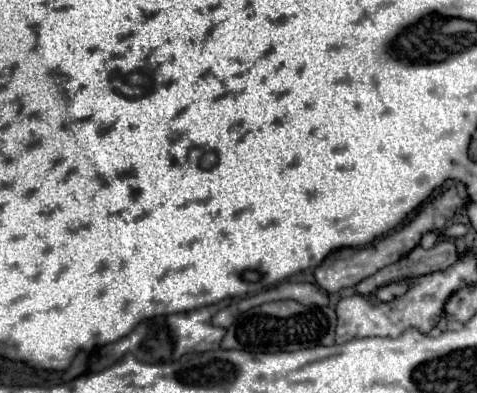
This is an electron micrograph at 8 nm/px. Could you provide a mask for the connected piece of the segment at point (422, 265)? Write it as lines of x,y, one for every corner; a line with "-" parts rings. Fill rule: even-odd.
437,244
429,250
417,246
399,262
385,266
377,274
361,280
355,286
355,290
363,296
371,296
371,294
375,294
377,288
381,288
385,284
391,284
401,278
417,278
423,274
445,270
451,264
455,264
457,260
459,260
459,252
457,252
455,244

